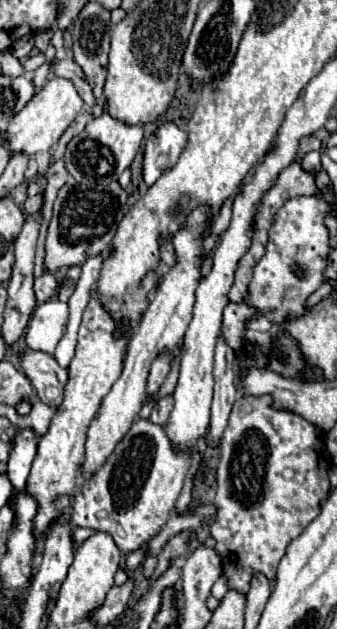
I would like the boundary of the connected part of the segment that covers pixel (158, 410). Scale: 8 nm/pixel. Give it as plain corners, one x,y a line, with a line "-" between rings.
171,395
161,397
161,399
153,405
153,411
151,411
151,417
149,417
149,419
151,419
153,423
165,425
167,419
169,419
169,415
171,415
171,409
173,409
173,397
171,397

